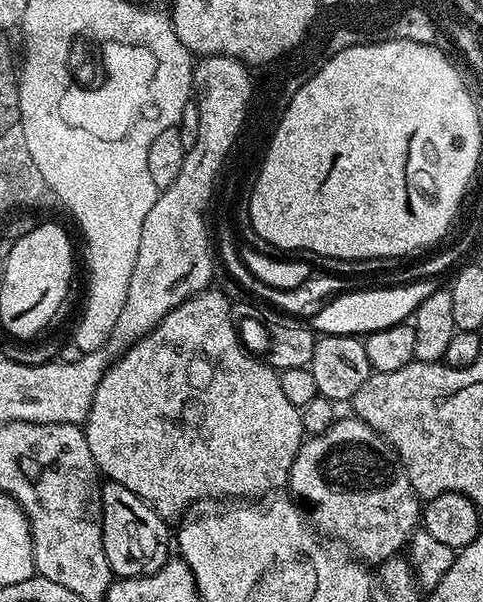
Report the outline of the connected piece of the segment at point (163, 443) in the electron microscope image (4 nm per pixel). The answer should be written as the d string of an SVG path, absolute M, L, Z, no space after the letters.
M208 290L199 292L193 298L181 302L181 306L169 310L169 314L165 314L165 318L161 318L161 322L149 333L149 335L141 337L136 344L131 345L126 352L122 353L122 355L108 367L107 371L104 372L101 382L93 394L91 409L85 421L85 431L87 433L87 441L89 442L89 454L93 454L93 462L98 466L100 473L102 473L110 483L125 486L125 490L133 490L133 494L137 494L137 498L144 500L161 519L167 519L170 522L178 521L180 517L186 513L188 508L200 502L215 502L220 498L263 498L268 494L274 493L276 490L286 489L291 478L291 471L293 470L293 458L297 458L297 450L301 447L305 439L305 433L302 426L302 414L297 406L293 406L293 402L289 402L289 398L285 398L285 394L281 390L279 372L272 368L271 365L267 363L266 359L256 356L255 353L249 351L247 347L244 346L242 340L239 339L237 320L233 312L231 316L230 302L227 301L221 293L215 291L216 290Z

